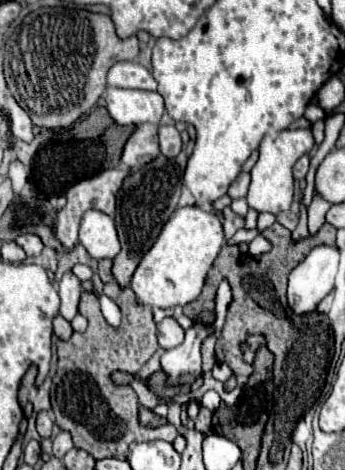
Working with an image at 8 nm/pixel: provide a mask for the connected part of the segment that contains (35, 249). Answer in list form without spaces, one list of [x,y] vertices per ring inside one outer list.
[[[24,234],[24,236],[16,238],[16,244],[20,248],[24,248],[24,252],[28,256],[38,256],[42,252],[42,240],[38,236],[34,236],[34,234]]]

